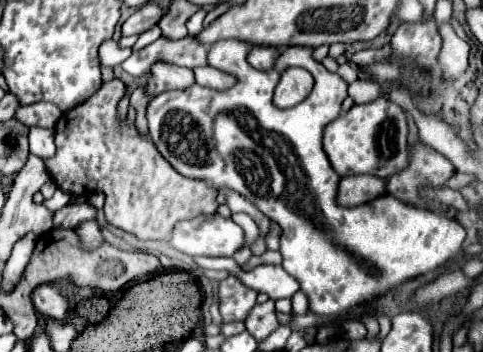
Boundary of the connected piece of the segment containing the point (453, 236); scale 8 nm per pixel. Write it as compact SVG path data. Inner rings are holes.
M245 45L245 49L245 57L229 57L227 53L227 63L221 61L221 65L217 65L225 71L229 69L227 73L237 79L231 89L215 91L195 83L179 91L165 91L157 95L147 105L151 141L171 163L171 167L183 177L203 179L213 187L229 187L241 193L245 199L253 201L271 221L281 225L283 269L299 281L301 291L309 299L309 309L315 315L345 321L353 313L363 313L363 307L369 305L375 297L381 297L411 279L439 269L462 253L467 231L457 219L447 219L423 209L411 209L391 195L381 195L375 201L363 203L361 207L337 207L335 193L341 177L333 171L321 141L323 125L329 125L341 115L341 105L347 97L347 83L337 73L329 73L321 63L317 63L311 57L313 49L285 49L273 71L253 69L247 63L251 45ZM289 67L307 67L307 71L315 77L315 87L311 95L297 107L277 109L271 101L273 89L279 83L281 73ZM247 111L257 121L247 121Z

